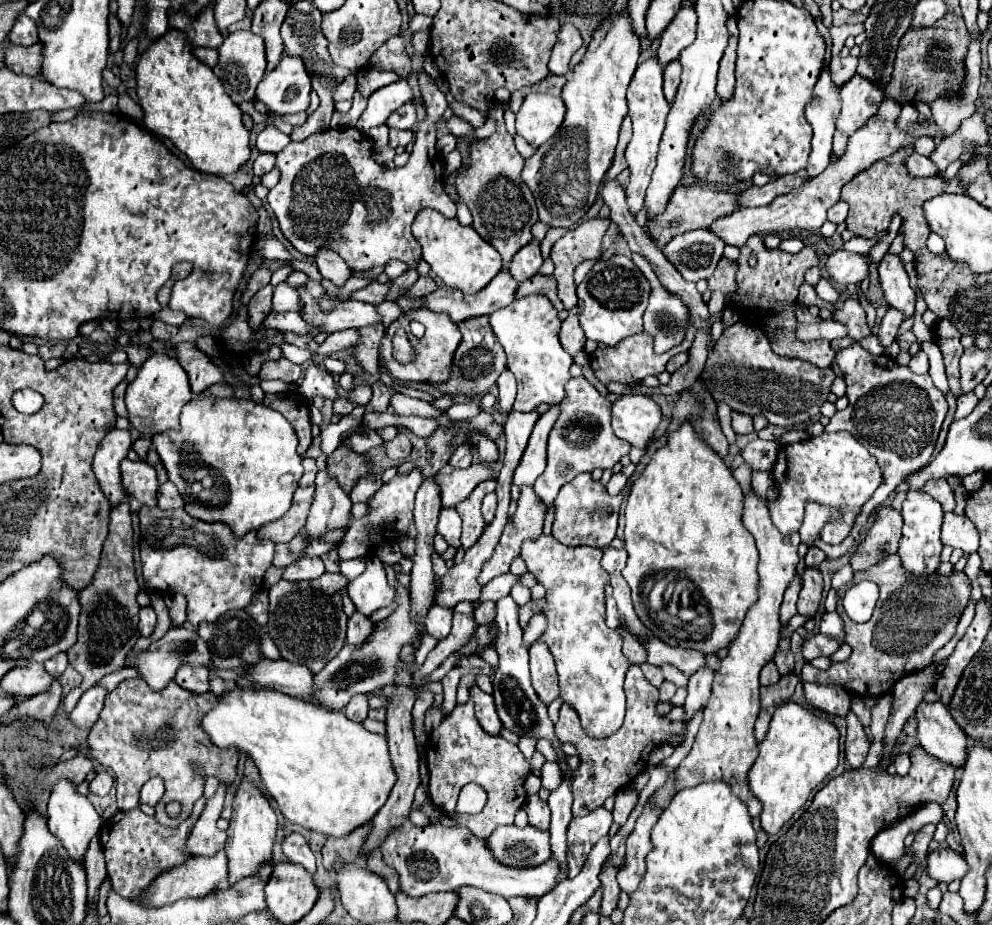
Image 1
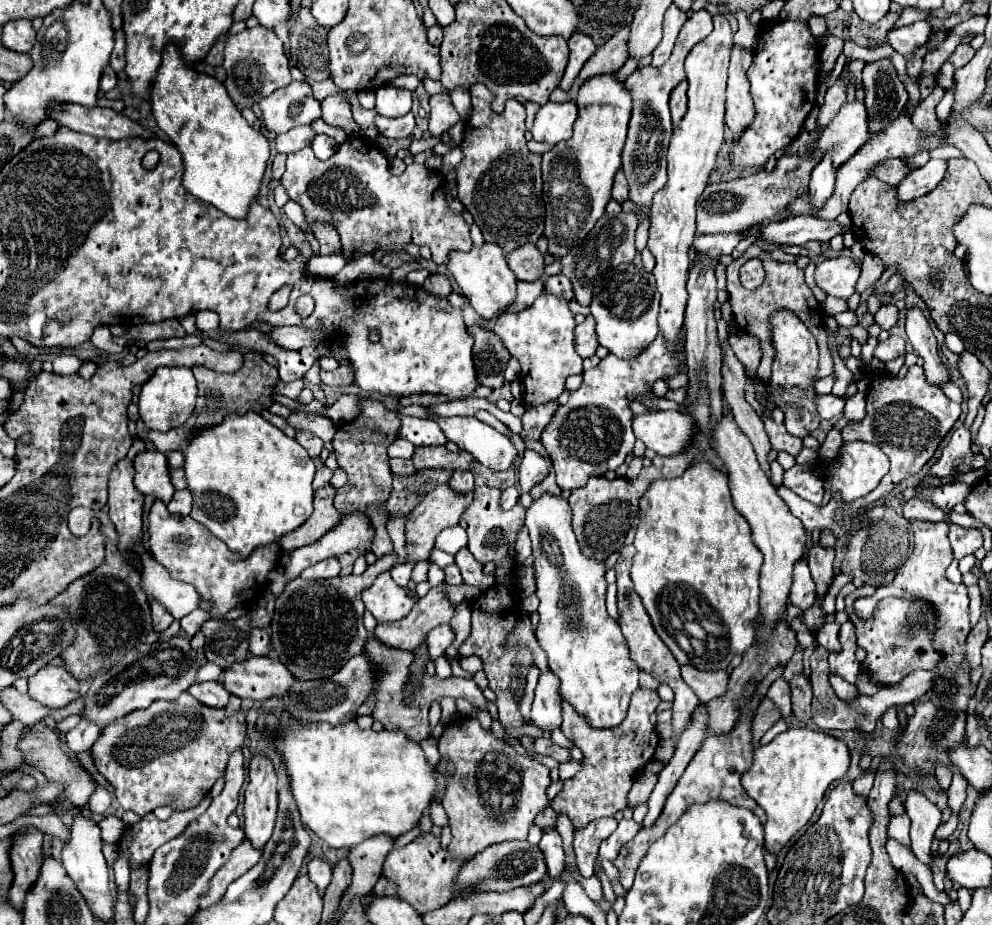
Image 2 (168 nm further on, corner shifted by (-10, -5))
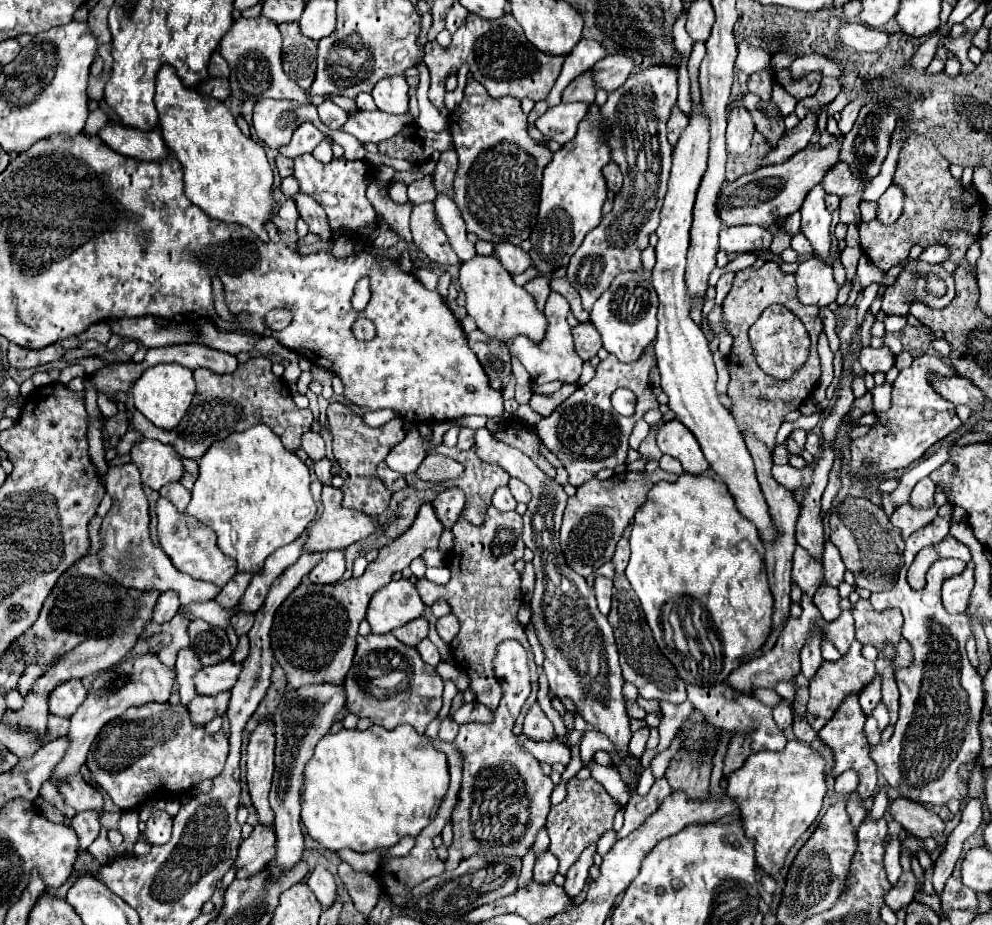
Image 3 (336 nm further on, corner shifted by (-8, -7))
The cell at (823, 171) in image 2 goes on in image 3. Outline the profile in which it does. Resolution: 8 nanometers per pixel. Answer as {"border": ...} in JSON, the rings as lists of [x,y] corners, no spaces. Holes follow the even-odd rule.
{"border":[[[816,185],[802,203],[802,235],[810,241],[812,251],[818,259],[826,261],[830,255],[830,213],[824,205],[824,189],[822,185]]]}

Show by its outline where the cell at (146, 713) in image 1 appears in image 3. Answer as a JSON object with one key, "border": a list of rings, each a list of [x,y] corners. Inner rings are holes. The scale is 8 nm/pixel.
{"border":[[[146,703],[142,707],[130,707],[120,717],[108,721],[94,743],[90,745],[86,765],[92,773],[92,779],[112,797],[112,801],[122,809],[138,807],[144,801],[154,799],[166,799],[168,791],[164,783],[176,783],[176,798],[178,794],[192,788],[191,784],[198,784],[204,779],[214,779],[222,773],[224,763],[228,757],[228,737],[218,731],[214,735],[208,735],[204,729],[196,729],[190,723],[188,709],[182,705],[170,705],[170,703]]]}

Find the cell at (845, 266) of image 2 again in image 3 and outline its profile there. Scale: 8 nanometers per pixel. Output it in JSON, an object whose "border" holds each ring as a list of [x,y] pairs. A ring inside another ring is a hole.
{"border":[[[816,257],[802,261],[794,273],[798,285],[798,301],[802,305],[824,307],[836,301],[838,285],[832,279],[832,267]]]}

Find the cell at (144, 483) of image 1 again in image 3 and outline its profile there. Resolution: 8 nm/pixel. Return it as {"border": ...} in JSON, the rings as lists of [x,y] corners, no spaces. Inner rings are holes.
{"border":[[[140,439],[132,445],[130,457],[132,463],[140,469],[142,483],[156,491],[166,483],[180,481],[184,475],[184,465],[176,449],[160,441]]]}

